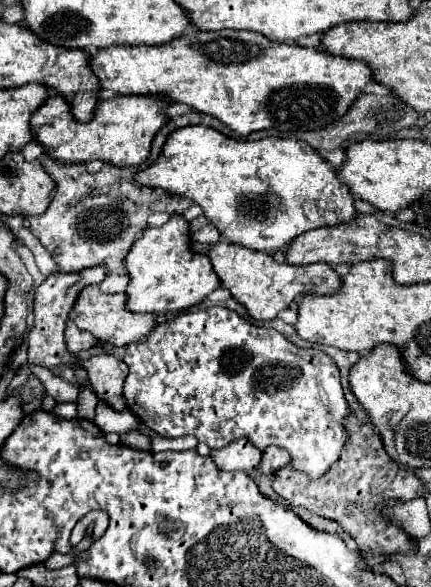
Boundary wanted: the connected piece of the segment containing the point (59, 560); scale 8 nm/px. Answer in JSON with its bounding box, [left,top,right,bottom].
[44,552,74,570]

